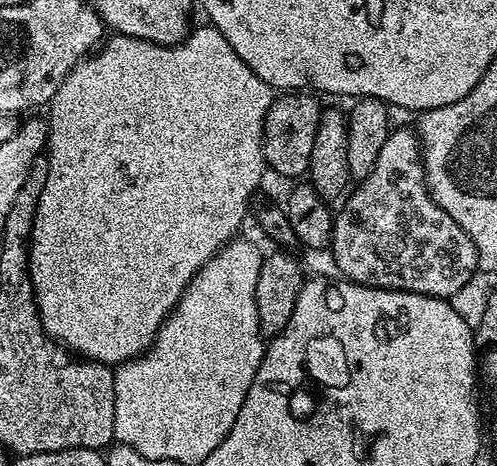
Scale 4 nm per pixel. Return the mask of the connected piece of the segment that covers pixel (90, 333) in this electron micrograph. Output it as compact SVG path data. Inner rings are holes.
M209 23L203 25L203 29L195 28L180 45L157 45L139 37L111 36L110 42L107 40L97 52L75 65L48 106L50 134L46 149L50 166L48 183L40 195L30 236L30 278L47 335L69 349L71 354L85 357L87 361L117 367L134 357L141 357L153 346L166 318L177 307L193 277L227 243L239 236L238 228L246 217L250 199L266 172L263 127L274 102L274 91L260 75L248 68L232 47L228 47L228 39L224 39L220 30Z

